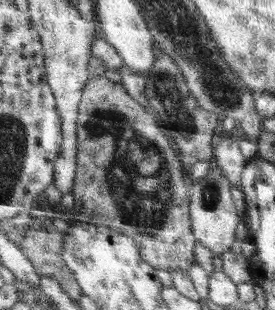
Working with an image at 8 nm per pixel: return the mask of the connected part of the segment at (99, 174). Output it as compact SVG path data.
M105 76L93 77L81 92L77 117L77 163L74 186L73 214L77 222L91 225L106 225L127 237L139 246L140 256L157 269L188 272L196 263L193 257L195 238L191 235L192 219L189 219L189 195L181 175L181 163L163 135L163 127L153 119L155 115L145 113L136 99L125 93L121 83L109 81Z

